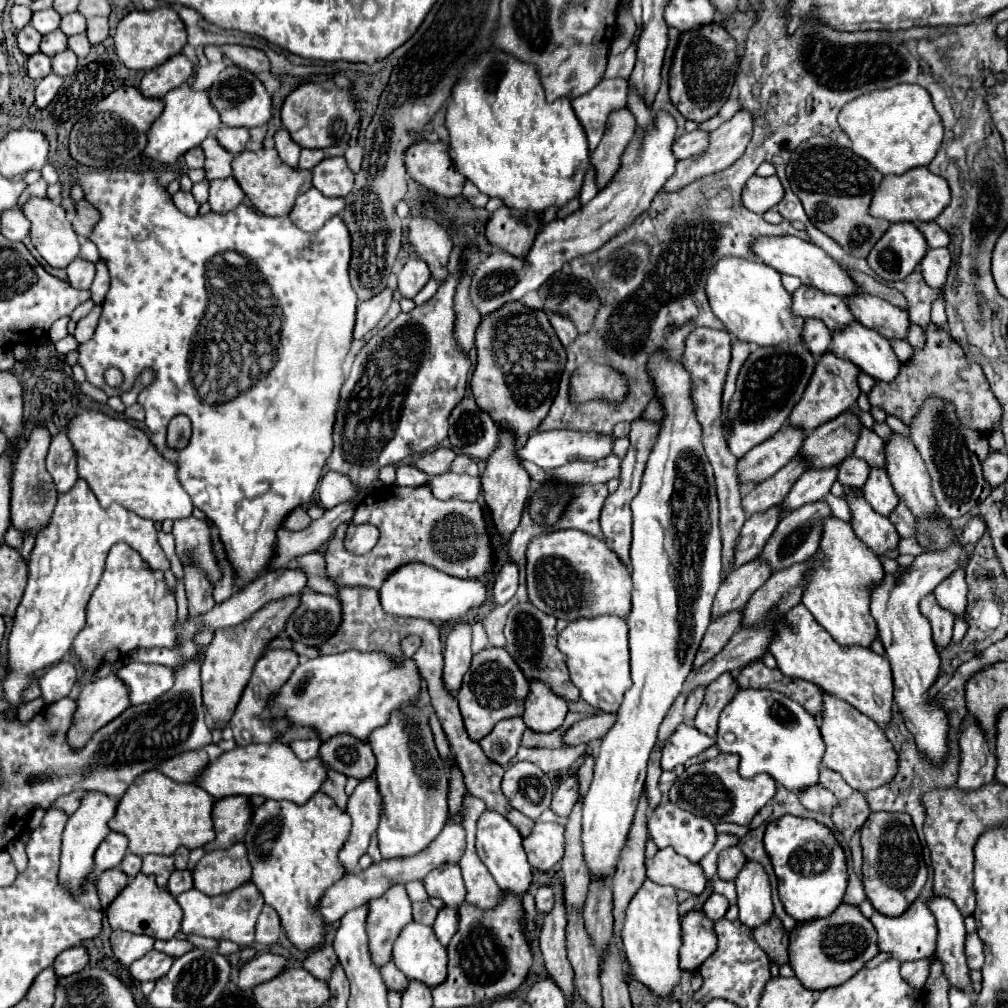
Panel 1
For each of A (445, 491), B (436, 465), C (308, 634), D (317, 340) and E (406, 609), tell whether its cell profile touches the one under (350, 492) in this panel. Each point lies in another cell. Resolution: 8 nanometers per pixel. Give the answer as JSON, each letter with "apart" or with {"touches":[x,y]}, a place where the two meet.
{"A":"apart","B":"apart","C":"apart","D":{"touches":[318,482]},"E":"apart"}

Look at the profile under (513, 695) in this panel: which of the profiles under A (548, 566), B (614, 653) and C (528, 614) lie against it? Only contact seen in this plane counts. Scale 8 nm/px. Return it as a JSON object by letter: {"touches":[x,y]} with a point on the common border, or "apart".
{"A":"apart","B":"apart","C":{"touches":[516,663]}}

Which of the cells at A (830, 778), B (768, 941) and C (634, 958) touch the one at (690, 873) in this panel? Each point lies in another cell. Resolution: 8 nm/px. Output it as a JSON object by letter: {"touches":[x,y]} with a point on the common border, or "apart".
{"A":"apart","B":"apart","C":{"touches":[662,883]}}

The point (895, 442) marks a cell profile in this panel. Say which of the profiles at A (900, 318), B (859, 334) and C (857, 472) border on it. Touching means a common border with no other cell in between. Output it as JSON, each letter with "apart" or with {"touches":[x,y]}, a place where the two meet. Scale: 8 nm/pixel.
{"A":"apart","B":"apart","C":"apart"}

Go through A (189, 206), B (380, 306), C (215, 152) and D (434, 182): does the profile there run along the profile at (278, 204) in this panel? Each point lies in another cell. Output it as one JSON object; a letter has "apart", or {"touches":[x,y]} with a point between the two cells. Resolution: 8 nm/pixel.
{"A":"apart","B":"apart","C":{"touches":[231,166]},"D":"apart"}

